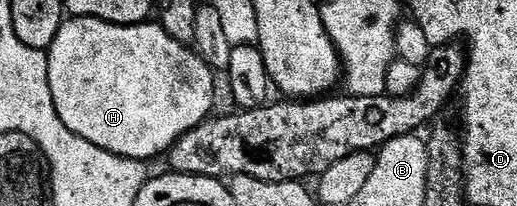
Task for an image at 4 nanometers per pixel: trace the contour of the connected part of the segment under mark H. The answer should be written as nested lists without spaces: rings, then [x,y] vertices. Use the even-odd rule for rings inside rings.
[[[70,17],[63,20],[56,39],[50,44],[46,53],[48,59],[48,87],[52,87],[52,103],[56,103],[56,115],[80,139],[88,139],[88,143],[96,143],[96,147],[104,147],[112,155],[127,157],[133,161],[153,162],[153,157],[169,154],[170,148],[178,142],[188,131],[202,124],[211,116],[210,108],[214,105],[214,77],[215,70],[211,69],[190,45],[181,45],[168,31],[164,31],[157,23],[143,23],[141,25],[113,25],[102,21],[99,17]]]

